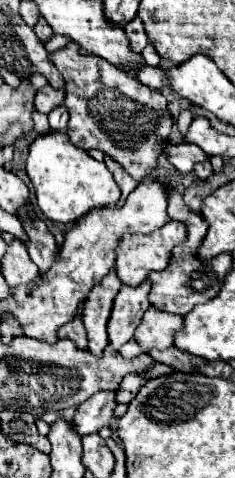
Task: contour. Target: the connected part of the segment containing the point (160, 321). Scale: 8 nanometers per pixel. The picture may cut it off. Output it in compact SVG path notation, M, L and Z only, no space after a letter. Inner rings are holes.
M150 307L142 317L142 323L136 327L134 341L142 347L144 353L148 353L150 349L162 351L162 349L172 347L174 333L178 329L182 329L182 317L180 315L162 313L162 311Z

